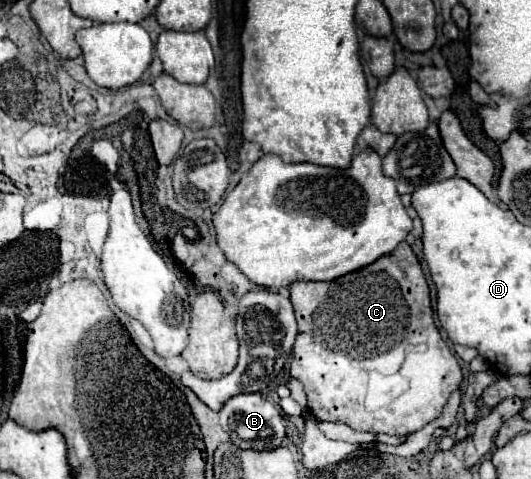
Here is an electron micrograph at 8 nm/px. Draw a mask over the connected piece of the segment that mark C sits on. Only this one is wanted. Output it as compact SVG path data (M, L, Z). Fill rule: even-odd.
M407 241L349 275L333 281L295 281L289 285L289 291L299 323L291 377L303 383L307 407L315 419L345 423L355 431L411 435L437 419L449 395L459 389L461 367L435 327L429 285Z

